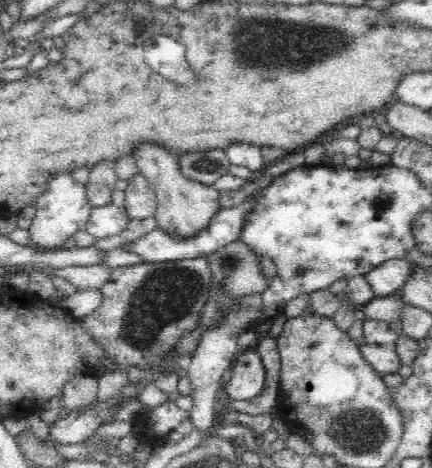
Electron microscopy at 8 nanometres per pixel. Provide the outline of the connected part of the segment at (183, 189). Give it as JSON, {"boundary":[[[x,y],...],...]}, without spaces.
{"boundary":[[[141,142],[133,148],[131,156],[134,158],[139,173],[143,175],[157,197],[155,219],[158,227],[173,236],[195,236],[209,224],[209,220],[220,210],[219,190],[212,185],[196,183],[185,179],[181,175],[177,154],[168,148],[154,142]]]}

